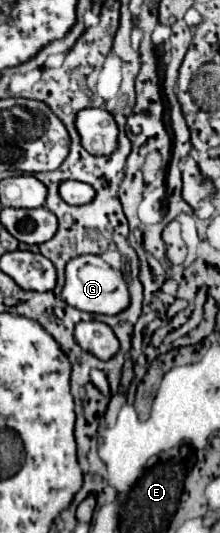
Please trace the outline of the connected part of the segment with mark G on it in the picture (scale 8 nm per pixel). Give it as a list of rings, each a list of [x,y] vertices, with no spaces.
[[[77,256],[69,260],[65,268],[65,286],[63,286],[61,298],[77,310],[107,314],[107,316],[115,316],[123,312],[131,302],[121,270],[113,270],[107,262],[103,262],[101,256]]]

